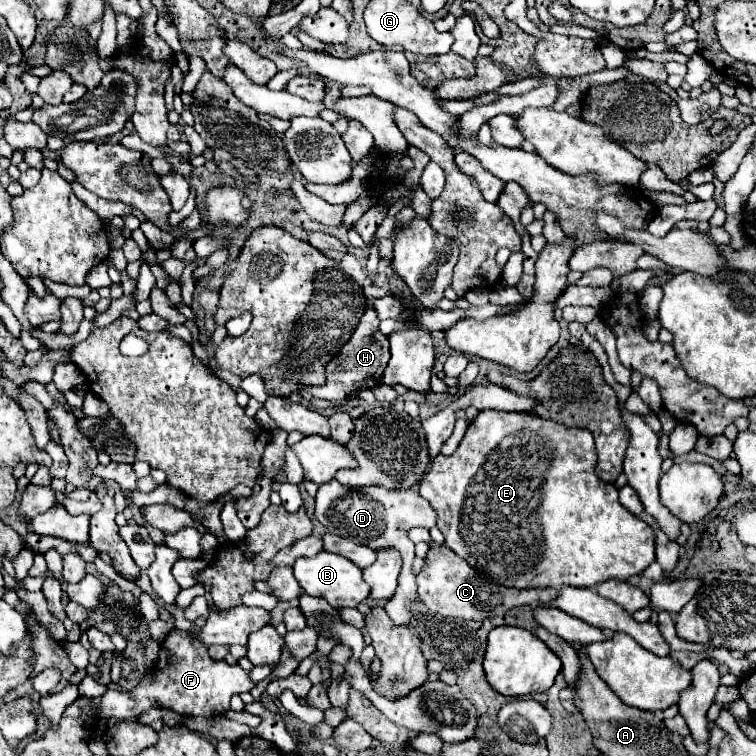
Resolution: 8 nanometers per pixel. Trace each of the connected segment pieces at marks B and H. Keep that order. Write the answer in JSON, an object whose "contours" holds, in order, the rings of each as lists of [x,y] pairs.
{"contours":[[[[320,551],[314,557],[300,557],[294,563],[294,575],[306,595],[324,597],[334,609],[356,607],[370,595],[370,585],[362,579],[362,569],[358,569],[352,561],[344,559],[342,555],[330,551]]],[[[366,307],[364,317],[360,319],[360,325],[356,327],[352,339],[344,345],[344,349],[330,361],[326,367],[326,385],[322,387],[322,399],[330,401],[342,401],[346,395],[358,391],[358,389],[374,389],[376,385],[382,383],[382,373],[388,365],[390,359],[390,347],[388,347],[388,337],[380,333],[378,329],[380,319],[372,307]]]]}

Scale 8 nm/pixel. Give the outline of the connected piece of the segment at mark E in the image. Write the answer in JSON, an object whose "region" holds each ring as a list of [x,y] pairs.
{"region":[[[484,409],[478,413],[478,417],[468,425],[468,431],[464,439],[460,441],[454,455],[444,457],[436,455],[432,459],[430,471],[420,481],[418,493],[430,501],[434,511],[438,513],[438,529],[442,531],[446,543],[456,555],[460,555],[472,569],[476,569],[486,579],[514,587],[514,589],[530,589],[541,587],[562,587],[562,585],[574,585],[574,587],[594,587],[606,579],[620,579],[628,581],[632,575],[640,575],[652,561],[654,561],[654,529],[632,515],[628,509],[624,509],[618,503],[618,489],[612,483],[602,481],[596,473],[596,451],[594,451],[594,439],[588,435],[586,429],[570,429],[560,423],[554,423],[550,419],[540,419],[532,413],[508,413],[508,411],[496,411],[496,409]]]}

